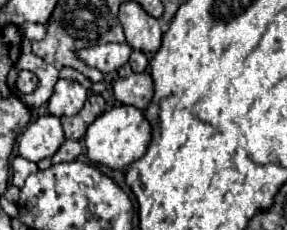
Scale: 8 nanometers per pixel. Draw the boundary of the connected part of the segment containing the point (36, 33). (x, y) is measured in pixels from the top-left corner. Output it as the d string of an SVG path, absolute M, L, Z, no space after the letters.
M24 23L22 25L22 35L24 35L24 39L40 41L46 35L46 27L38 25L38 23Z

